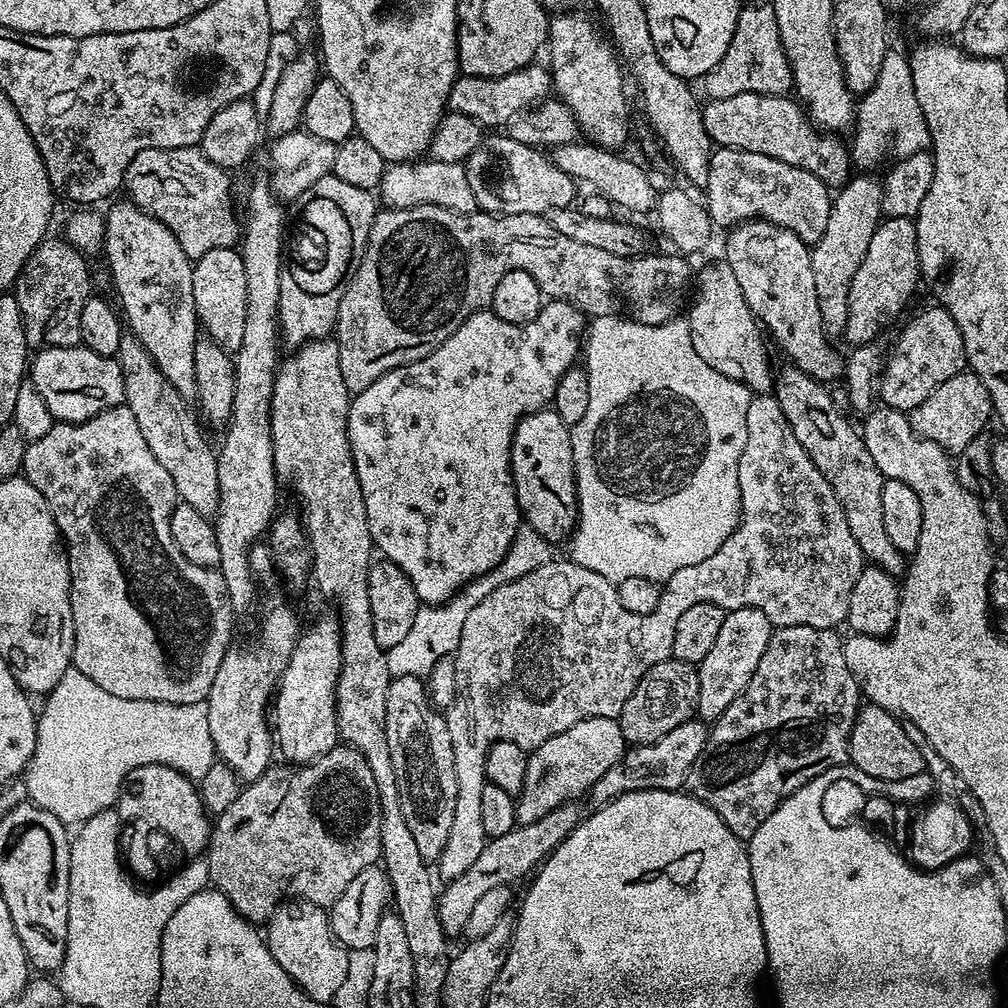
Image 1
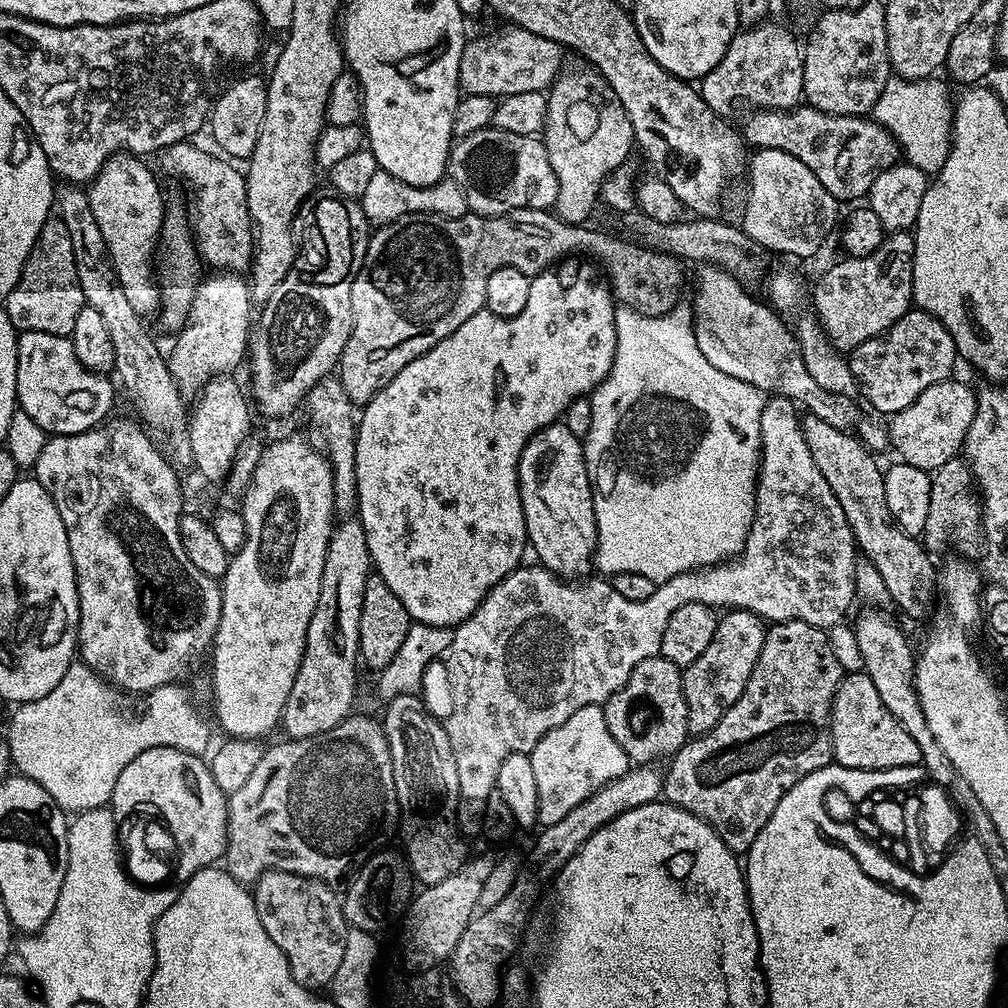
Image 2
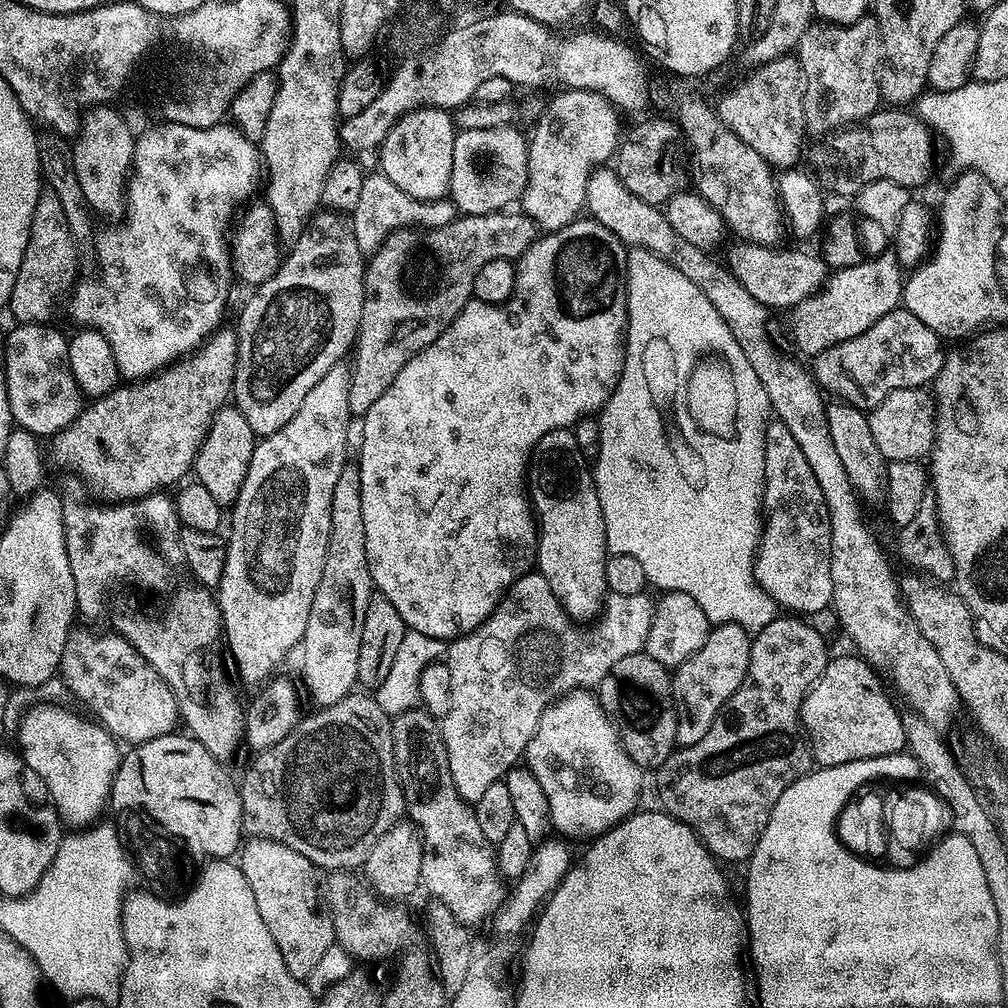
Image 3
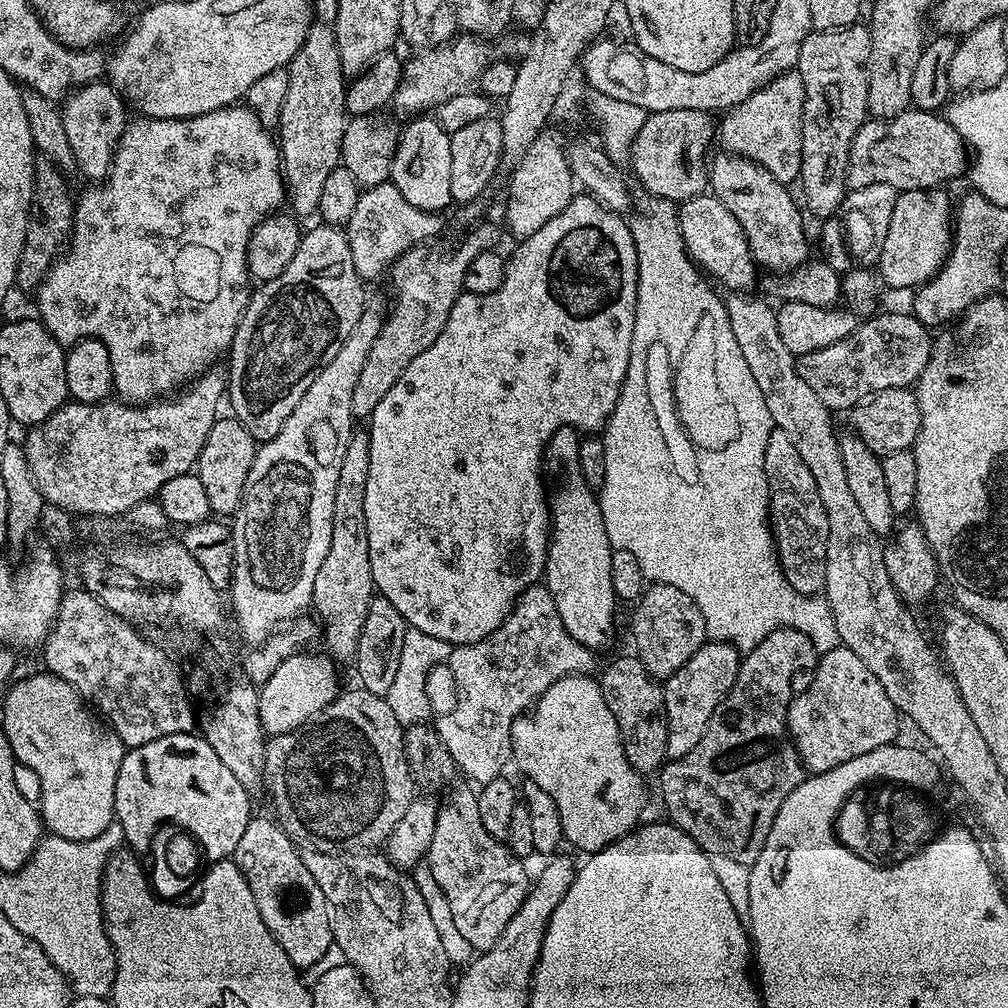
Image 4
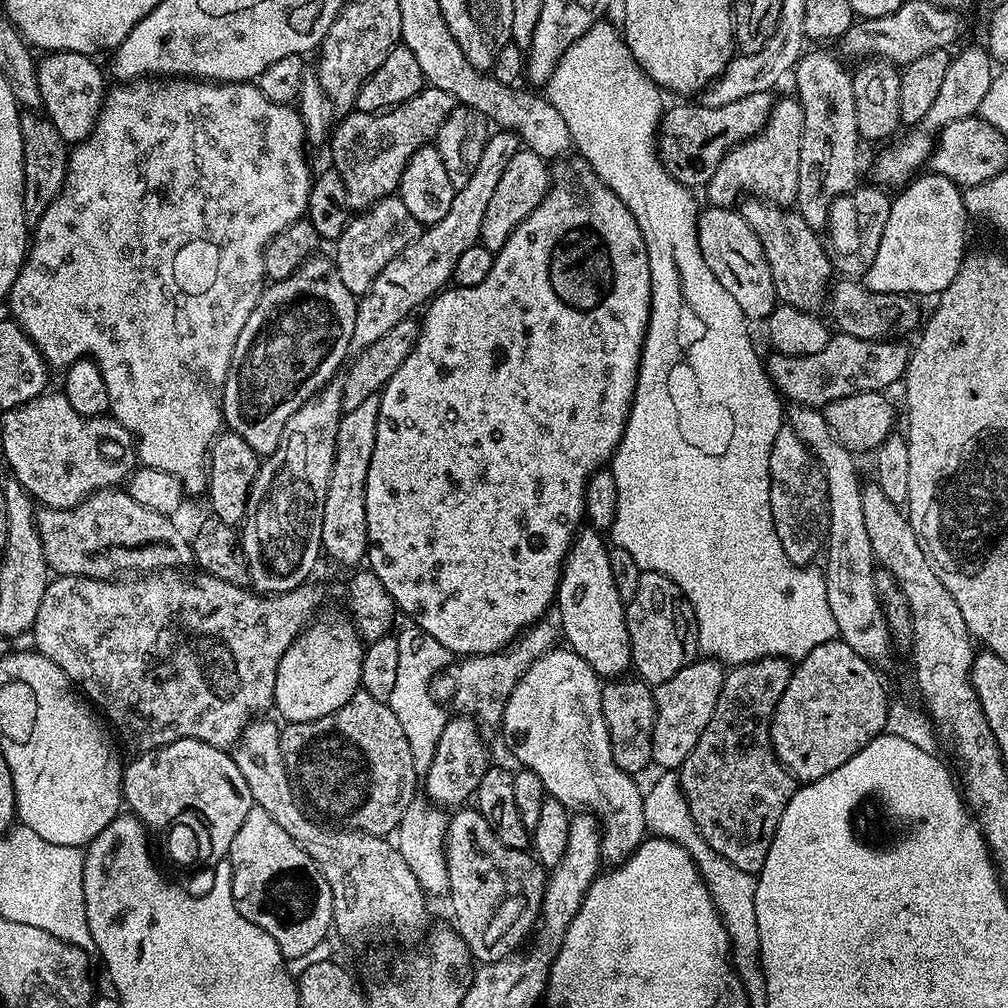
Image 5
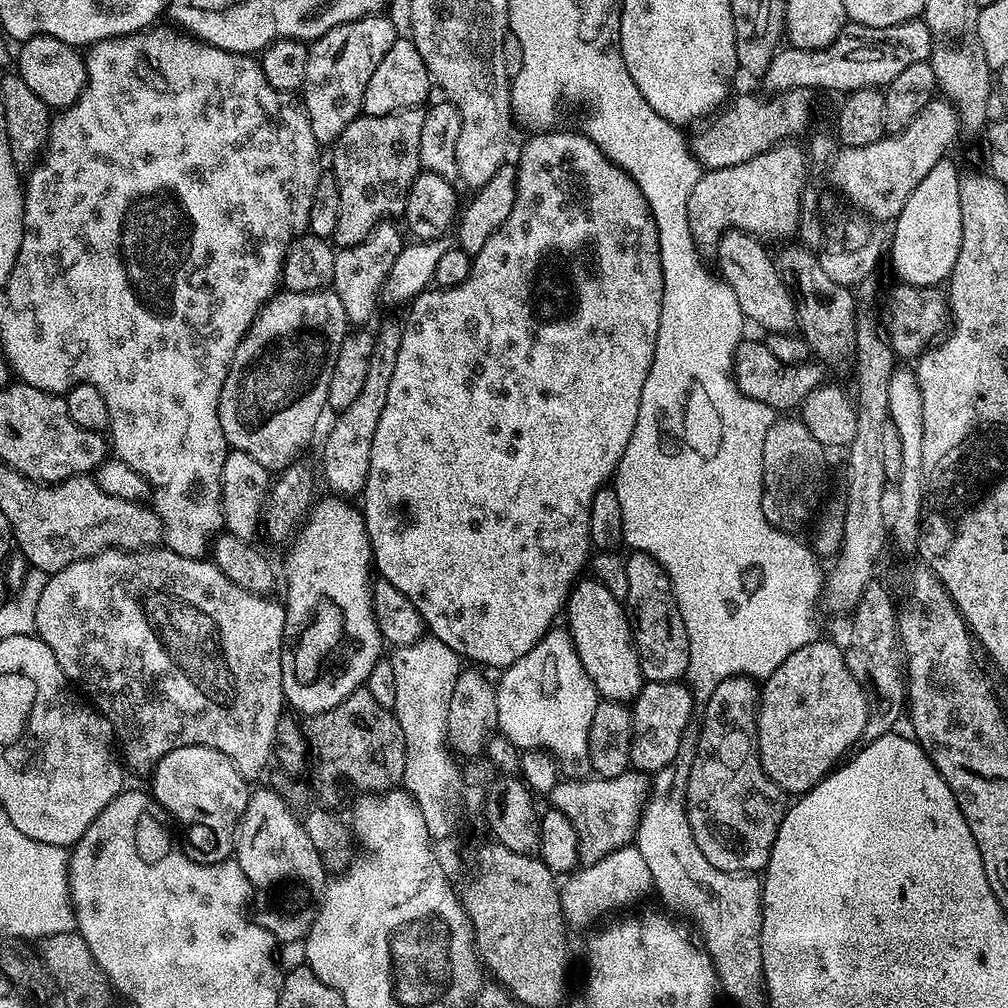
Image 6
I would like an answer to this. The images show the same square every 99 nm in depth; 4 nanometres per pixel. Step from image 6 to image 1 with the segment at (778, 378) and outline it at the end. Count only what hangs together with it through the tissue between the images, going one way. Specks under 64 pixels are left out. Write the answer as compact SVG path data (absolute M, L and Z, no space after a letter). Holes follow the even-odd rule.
M942 306L928 308L920 312L900 332L892 353L887 353L882 364L882 375L878 381L878 396L887 407L910 414L946 378L954 378L966 364L966 350L962 342L962 330L958 330L958 322Z

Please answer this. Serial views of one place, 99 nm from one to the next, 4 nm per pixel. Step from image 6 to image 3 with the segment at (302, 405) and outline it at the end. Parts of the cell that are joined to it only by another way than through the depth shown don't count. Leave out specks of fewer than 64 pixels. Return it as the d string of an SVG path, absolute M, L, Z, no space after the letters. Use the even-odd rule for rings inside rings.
M320 210L315 213L307 221L304 233L300 235L296 243L291 245L292 252L283 257L280 269L268 279L265 284L259 285L255 289L256 292L244 304L244 309L240 312L240 324L238 323L238 335L240 338L240 353L238 354L238 362L236 363L236 381L232 384L232 396L234 397L234 407L240 411L242 418L246 418L246 422L250 422L250 430L254 430L257 437L263 438L274 434L278 430L282 430L282 426L286 426L286 422L290 422L290 418L294 418L294 414L298 414L298 406L302 406L306 394L310 394L310 390L314 390L321 378L332 368L337 367L341 363L340 360L344 355L353 351L356 336L360 333L360 323L362 322L362 306L364 305L364 270L366 267L366 254L358 246L358 238L354 238L354 230L352 229L351 219L347 215L334 212L331 210Z

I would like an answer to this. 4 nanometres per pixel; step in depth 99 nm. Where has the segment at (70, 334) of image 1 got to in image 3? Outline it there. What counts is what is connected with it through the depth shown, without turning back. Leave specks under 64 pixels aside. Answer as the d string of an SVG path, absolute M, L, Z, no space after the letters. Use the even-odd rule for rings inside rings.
M41 191L30 222L26 254L22 254L22 266L18 270L18 278L14 278L14 290L8 299L7 311L12 312L16 324L47 324L55 321L60 303L69 299L77 283L76 260L78 261L76 243L70 234L70 226L66 223L62 202L58 202L53 192Z

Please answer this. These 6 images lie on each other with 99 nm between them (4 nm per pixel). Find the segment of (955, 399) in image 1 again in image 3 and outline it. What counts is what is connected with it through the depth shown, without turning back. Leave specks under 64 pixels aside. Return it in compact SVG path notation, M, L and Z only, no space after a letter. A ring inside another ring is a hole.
M927 387L894 390L878 407L867 413L871 433L888 462L893 460L919 460L931 457L936 446L938 431L938 405L936 397Z

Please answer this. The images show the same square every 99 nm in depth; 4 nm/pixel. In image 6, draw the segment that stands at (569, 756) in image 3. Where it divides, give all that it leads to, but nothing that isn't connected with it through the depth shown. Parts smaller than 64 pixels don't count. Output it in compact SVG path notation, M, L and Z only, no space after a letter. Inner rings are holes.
M560 626L553 627L538 642L538 646L530 650L530 654L522 654L518 662L503 669L499 676L500 682L498 680L495 685L499 735L506 737L517 750L543 750L561 765L584 764L588 759L590 718L594 718L598 693L594 682L590 682L590 674L586 674L567 631ZM634 846L614 850L602 858L602 862L581 867L565 880L568 881L565 884L563 881L560 888L560 904L564 907L565 917L569 921L577 920L580 924L588 924L591 920L598 919L603 912L610 912L622 904L634 901L653 887L650 866L646 866L646 858L642 858Z

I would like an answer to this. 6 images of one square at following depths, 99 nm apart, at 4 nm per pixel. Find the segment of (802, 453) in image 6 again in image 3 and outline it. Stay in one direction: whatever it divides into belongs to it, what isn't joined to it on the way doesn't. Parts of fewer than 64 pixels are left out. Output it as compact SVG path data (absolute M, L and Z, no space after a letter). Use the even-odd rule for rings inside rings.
M779 422L769 423L766 430L766 446L764 447L764 507L762 509L762 531L760 545L756 547L756 583L772 600L773 604L792 614L808 614L804 612L820 612L832 604L834 582L830 566L832 562L832 538L830 530L830 514L826 498L822 496L822 486L818 486L818 478L814 478L814 470L810 470L801 447L798 446L794 434Z

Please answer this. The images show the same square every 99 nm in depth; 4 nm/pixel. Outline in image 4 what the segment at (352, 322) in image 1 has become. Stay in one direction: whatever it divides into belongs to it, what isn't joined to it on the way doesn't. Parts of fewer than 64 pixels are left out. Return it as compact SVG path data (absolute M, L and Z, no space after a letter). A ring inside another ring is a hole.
M484 223L469 227L472 229L461 244L452 244L449 248L441 242L417 244L392 263L390 277L396 305L385 315L382 330L378 338L374 338L374 347L366 358L366 366L362 366L358 386L354 386L353 417L371 417L378 402L386 398L390 386L402 378L402 370L406 370L406 366L410 366L410 362L414 362L414 358L418 358L418 354L433 344L438 334L442 334L454 302L464 291L466 266L470 266L478 254L495 249L500 240L499 230L492 224Z

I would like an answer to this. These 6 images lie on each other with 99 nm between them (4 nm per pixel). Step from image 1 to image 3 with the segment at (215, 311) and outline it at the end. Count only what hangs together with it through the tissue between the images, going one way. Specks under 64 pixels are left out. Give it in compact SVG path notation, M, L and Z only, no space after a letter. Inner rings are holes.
M221 326L199 348L167 368L139 382L121 383L110 394L95 397L73 424L51 437L50 444L56 447L57 458L66 467L81 472L86 479L105 484L112 495L109 497L121 501L137 500L141 496L168 490L171 484L179 485L185 479L183 476L193 471L196 451L210 430L214 414L229 403L239 353L237 329Z

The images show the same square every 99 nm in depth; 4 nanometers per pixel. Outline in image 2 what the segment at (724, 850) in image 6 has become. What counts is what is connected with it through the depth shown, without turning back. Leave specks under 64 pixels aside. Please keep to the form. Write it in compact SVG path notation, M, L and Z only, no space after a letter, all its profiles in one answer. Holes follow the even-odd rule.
M782 620L773 623L764 633L758 662L754 662L754 670L750 670L750 682L746 682L746 690L742 690L738 702L734 702L734 706L730 706L730 710L726 710L726 714L722 714L722 718L718 722L718 726L714 726L714 730L710 730L704 736L689 739L688 743L683 744L676 751L676 755L671 757L670 763L667 765L669 768L666 768L664 778L663 799L667 803L676 804L682 810L705 820L720 835L722 842L726 842L726 846L732 852L737 854L747 853L748 847L754 842L754 838L758 838L762 826L766 826L770 814L774 814L774 806L778 806L778 802L782 802L786 790L790 790L798 782L802 782L802 778L806 778L806 774L814 774L814 770L822 770L833 763L832 726L830 723L832 699L835 698L838 686L844 679L846 672L845 669L840 669L840 660L836 657L836 652L832 649L828 636L829 633L825 629L815 628L801 620Z

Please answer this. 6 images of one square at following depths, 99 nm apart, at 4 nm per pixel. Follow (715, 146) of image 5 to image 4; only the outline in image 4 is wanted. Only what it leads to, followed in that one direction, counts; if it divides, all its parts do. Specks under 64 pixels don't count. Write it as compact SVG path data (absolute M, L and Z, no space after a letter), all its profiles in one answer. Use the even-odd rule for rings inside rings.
M662 110L645 115L642 130L632 143L630 165L648 196L683 202L709 191L708 143L714 140L714 124L702 110Z

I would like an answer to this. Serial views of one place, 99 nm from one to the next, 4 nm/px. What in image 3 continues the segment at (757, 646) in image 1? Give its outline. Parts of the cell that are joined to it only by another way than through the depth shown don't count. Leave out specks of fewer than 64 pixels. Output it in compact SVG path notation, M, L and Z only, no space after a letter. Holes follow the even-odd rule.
M717 624L709 631L704 645L676 667L672 677L672 693L676 699L676 711L680 713L677 745L693 744L698 742L698 738L706 738L724 704L746 678L751 645L752 636L741 624Z

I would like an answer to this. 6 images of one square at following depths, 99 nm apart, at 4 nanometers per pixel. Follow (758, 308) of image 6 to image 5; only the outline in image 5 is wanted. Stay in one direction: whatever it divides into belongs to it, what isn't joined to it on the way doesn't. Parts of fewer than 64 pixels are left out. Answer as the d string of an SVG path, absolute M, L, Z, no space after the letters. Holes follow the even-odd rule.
M708 206L697 215L696 233L698 246L702 250L702 258L706 258L706 266L710 266L714 278L722 282L722 287L738 302L738 310L749 321L767 321L777 306L774 278L770 274L770 262L766 262L766 254L762 250L762 242L758 242L758 234L750 230L750 222L735 207L718 208Z

